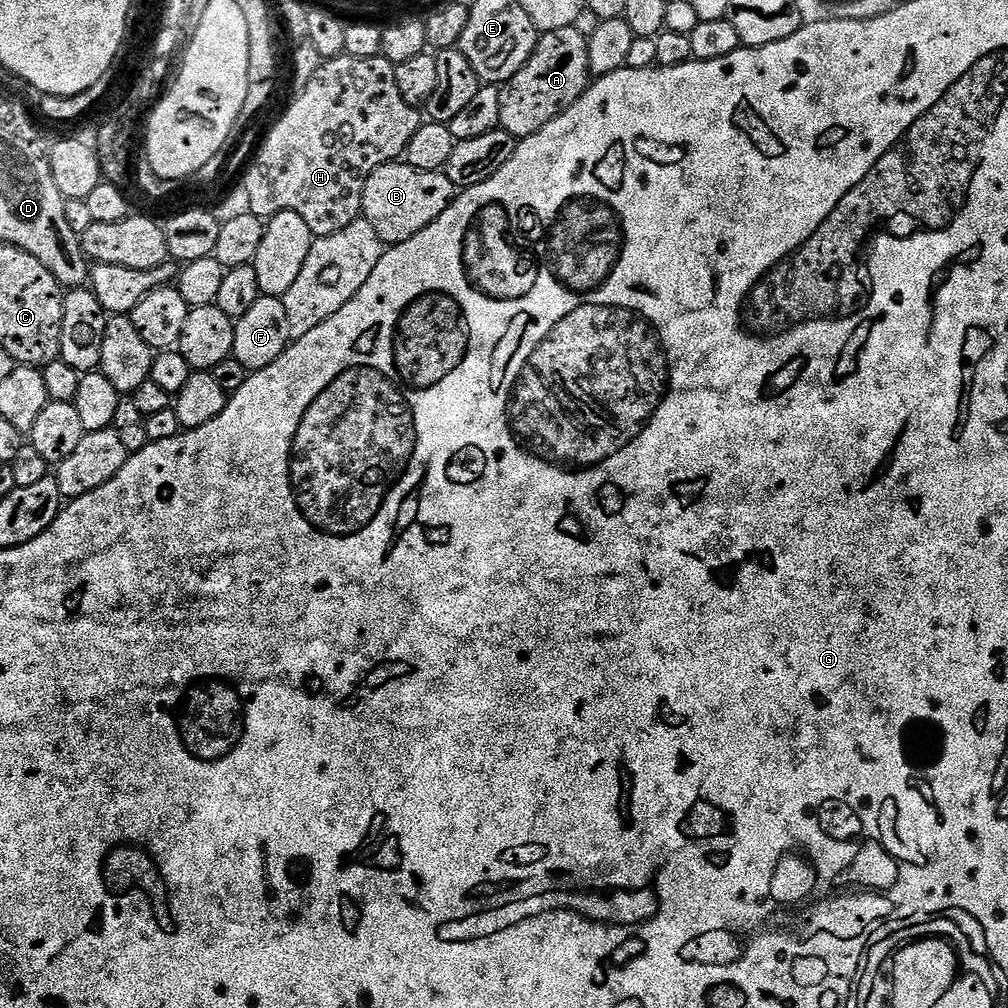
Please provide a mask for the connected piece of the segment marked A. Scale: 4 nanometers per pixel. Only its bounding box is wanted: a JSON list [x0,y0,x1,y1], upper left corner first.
[500,28,590,138]

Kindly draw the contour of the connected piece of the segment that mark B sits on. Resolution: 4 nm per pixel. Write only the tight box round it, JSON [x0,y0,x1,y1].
[362,162,458,246]

